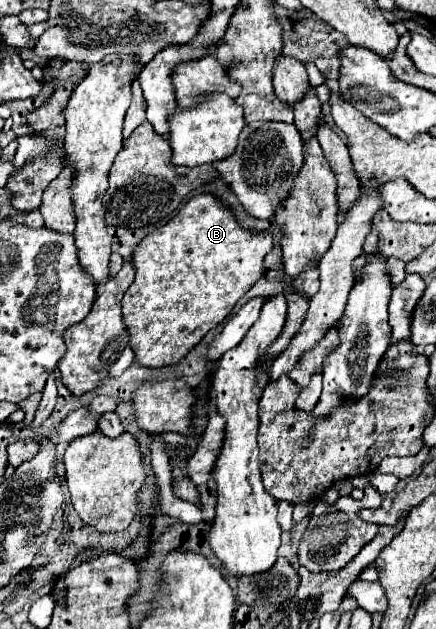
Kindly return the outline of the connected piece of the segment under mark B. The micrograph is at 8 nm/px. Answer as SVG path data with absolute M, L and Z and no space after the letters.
M211 194L193 196L173 220L147 234L131 254L135 282L123 298L123 324L129 332L129 346L135 352L139 366L163 368L177 364L193 346L197 346L209 330L229 316L237 300L261 278L263 258L271 246L271 232L249 234L241 230L233 212Z

